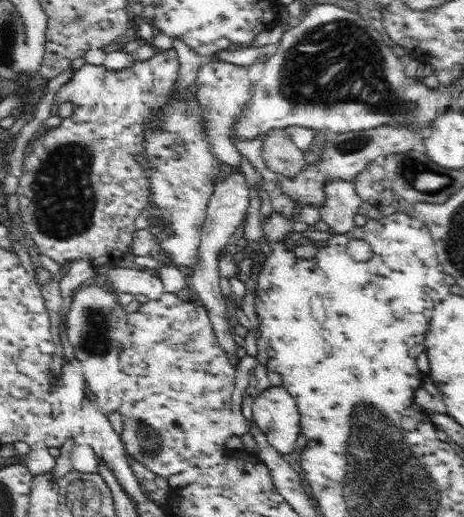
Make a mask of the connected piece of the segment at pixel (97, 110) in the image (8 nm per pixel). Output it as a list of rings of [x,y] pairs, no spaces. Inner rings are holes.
[[[174,49],[169,51],[157,51],[149,60],[135,60],[130,68],[122,70],[108,70],[103,78],[103,87],[105,91],[100,96],[100,101],[95,108],[87,106],[74,107],[73,114],[68,118],[62,119],[60,125],[55,128],[48,128],[47,131],[40,137],[34,138],[28,149],[29,156],[24,158],[22,164],[23,174],[18,181],[16,194],[19,199],[19,214],[21,214],[21,222],[25,226],[25,232],[31,234],[30,240],[34,242],[38,254],[49,256],[51,260],[55,260],[57,264],[62,265],[71,260],[89,260],[91,266],[110,267],[113,266],[113,260],[120,258],[122,261],[128,261],[131,253],[131,245],[133,236],[137,228],[135,227],[135,218],[143,214],[144,209],[149,203],[149,183],[145,176],[143,167],[133,157],[141,155],[146,150],[146,132],[150,130],[150,121],[153,116],[161,114],[163,104],[167,102],[168,92],[173,84],[177,82],[179,76],[178,56]]]

